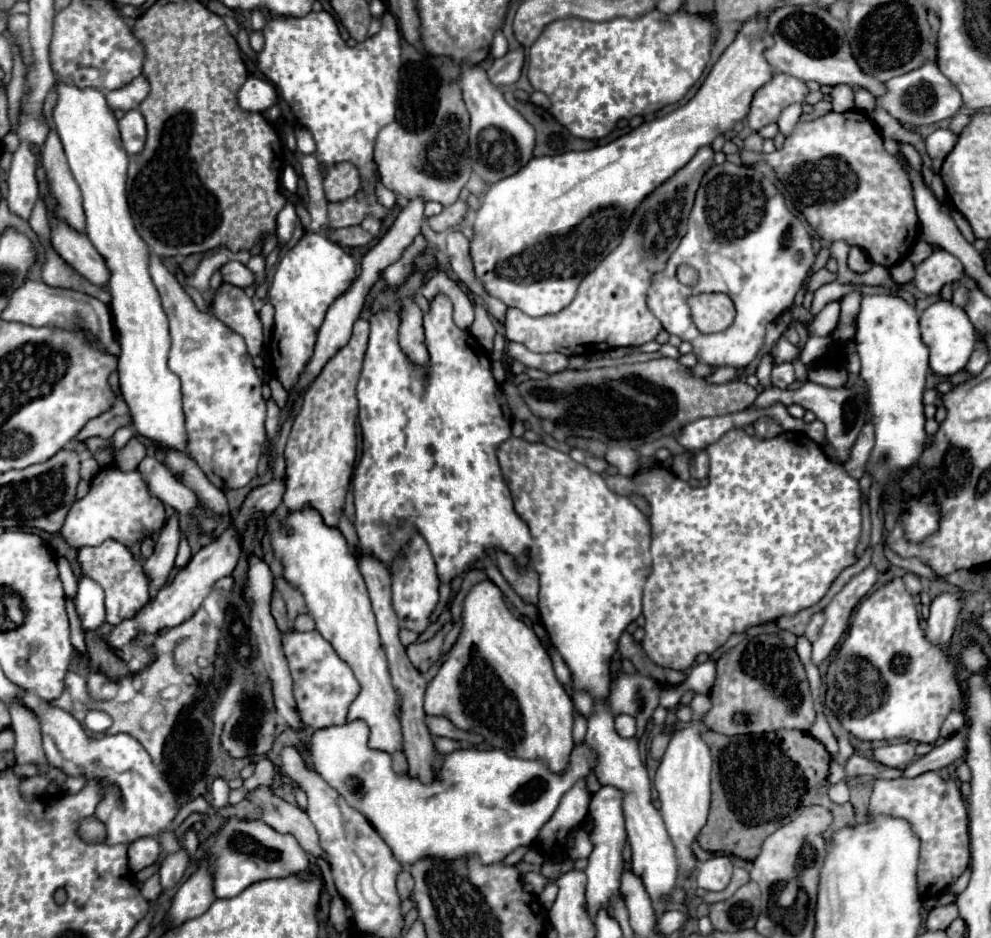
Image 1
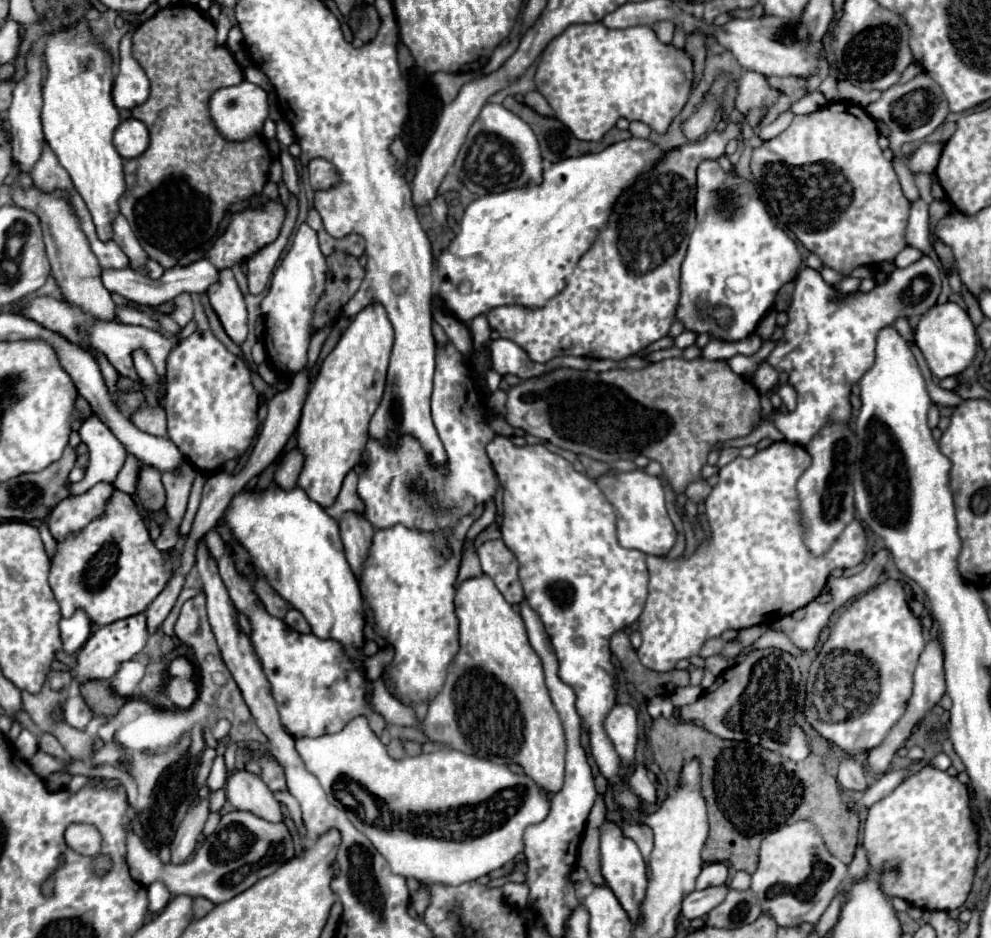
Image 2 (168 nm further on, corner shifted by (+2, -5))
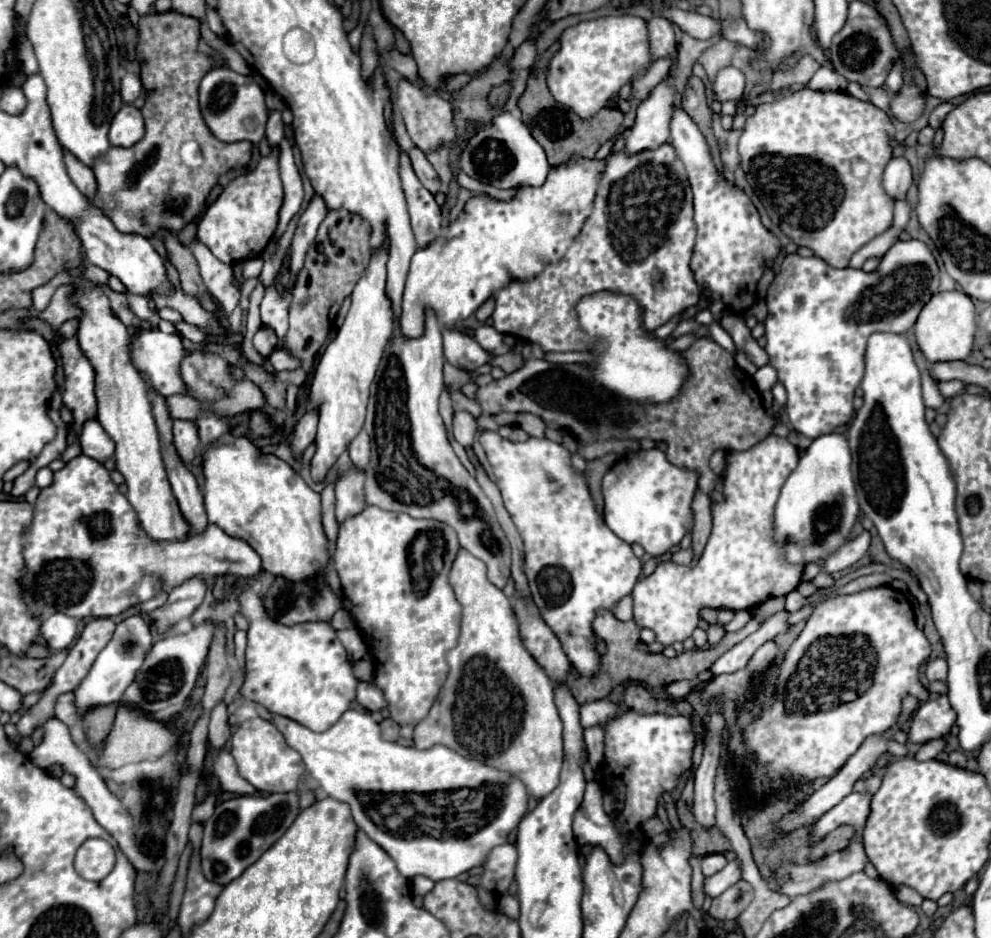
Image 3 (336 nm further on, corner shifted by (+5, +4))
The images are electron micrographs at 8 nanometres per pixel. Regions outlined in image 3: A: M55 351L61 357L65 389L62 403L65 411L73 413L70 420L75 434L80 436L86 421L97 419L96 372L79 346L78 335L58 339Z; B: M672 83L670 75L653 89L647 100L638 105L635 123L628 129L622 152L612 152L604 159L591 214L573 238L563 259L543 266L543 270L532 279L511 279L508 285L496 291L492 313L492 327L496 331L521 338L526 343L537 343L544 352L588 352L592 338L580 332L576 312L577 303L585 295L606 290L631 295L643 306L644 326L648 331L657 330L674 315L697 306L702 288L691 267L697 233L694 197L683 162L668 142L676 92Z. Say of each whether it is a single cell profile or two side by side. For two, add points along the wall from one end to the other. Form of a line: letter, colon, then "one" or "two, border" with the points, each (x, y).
A: one
B: two, border (668, 142), (656, 148), (641, 150), (632, 155), (622, 152)

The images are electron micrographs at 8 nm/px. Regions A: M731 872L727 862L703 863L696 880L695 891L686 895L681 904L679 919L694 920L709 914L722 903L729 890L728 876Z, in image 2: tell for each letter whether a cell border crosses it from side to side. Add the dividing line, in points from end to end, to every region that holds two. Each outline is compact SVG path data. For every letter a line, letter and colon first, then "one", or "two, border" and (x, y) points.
A: two, border (727, 885), (715, 885), (695, 891)

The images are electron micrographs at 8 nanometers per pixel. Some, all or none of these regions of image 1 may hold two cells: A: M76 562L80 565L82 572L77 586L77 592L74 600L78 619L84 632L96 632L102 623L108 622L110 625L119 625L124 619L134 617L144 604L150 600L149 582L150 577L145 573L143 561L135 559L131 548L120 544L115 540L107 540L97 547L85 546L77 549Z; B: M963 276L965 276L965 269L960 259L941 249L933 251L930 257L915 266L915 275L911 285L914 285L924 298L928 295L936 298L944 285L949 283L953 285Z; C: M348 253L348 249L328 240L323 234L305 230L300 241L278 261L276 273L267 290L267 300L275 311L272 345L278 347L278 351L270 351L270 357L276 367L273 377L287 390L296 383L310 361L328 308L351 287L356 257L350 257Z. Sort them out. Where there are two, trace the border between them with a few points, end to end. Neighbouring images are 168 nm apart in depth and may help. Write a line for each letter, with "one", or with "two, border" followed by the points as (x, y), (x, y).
A: two, border (81, 578), (88, 577), (103, 591), (103, 606), (106, 620)
B: one
C: one

